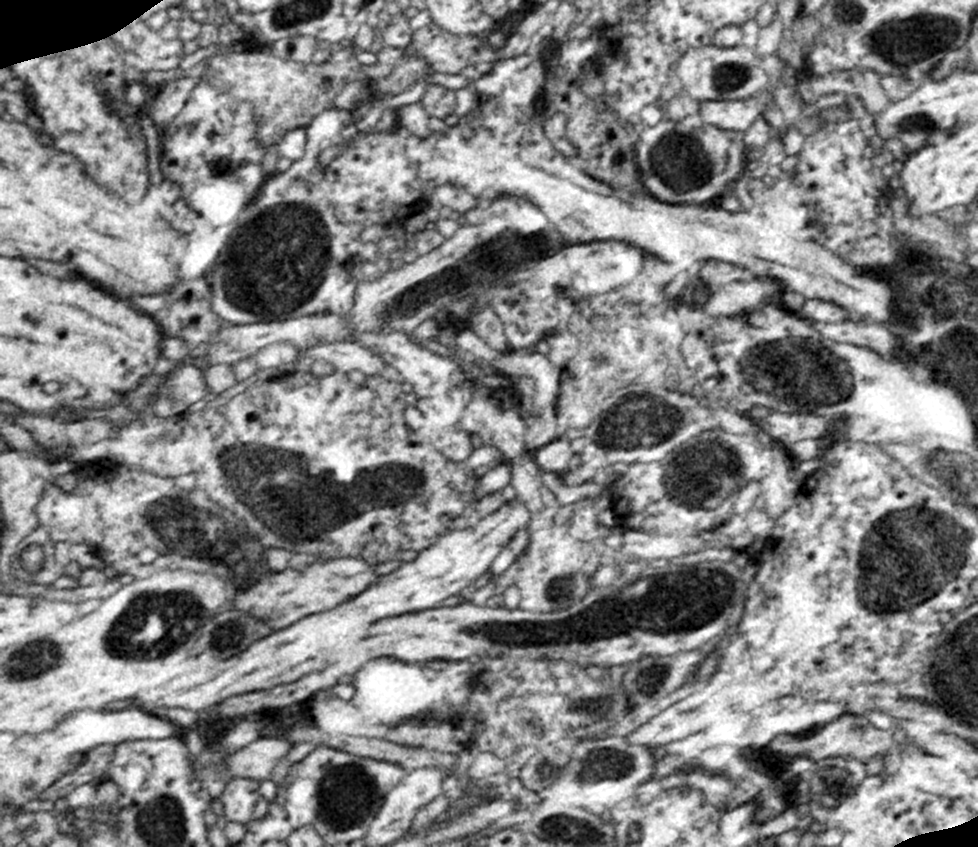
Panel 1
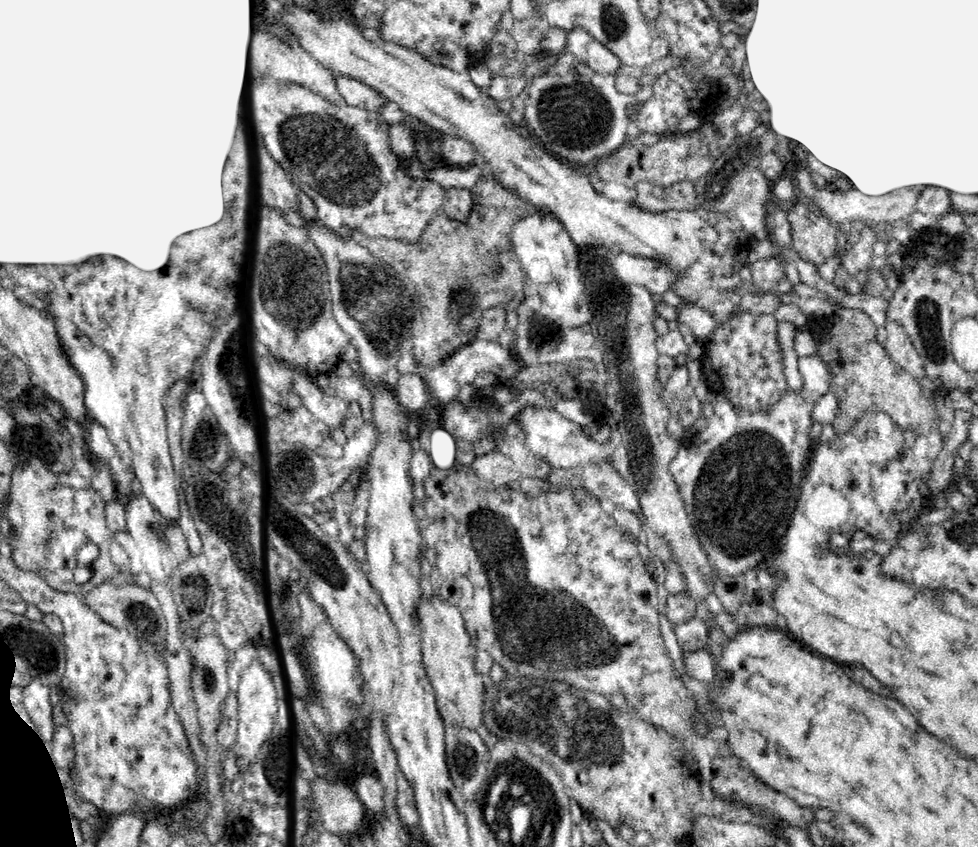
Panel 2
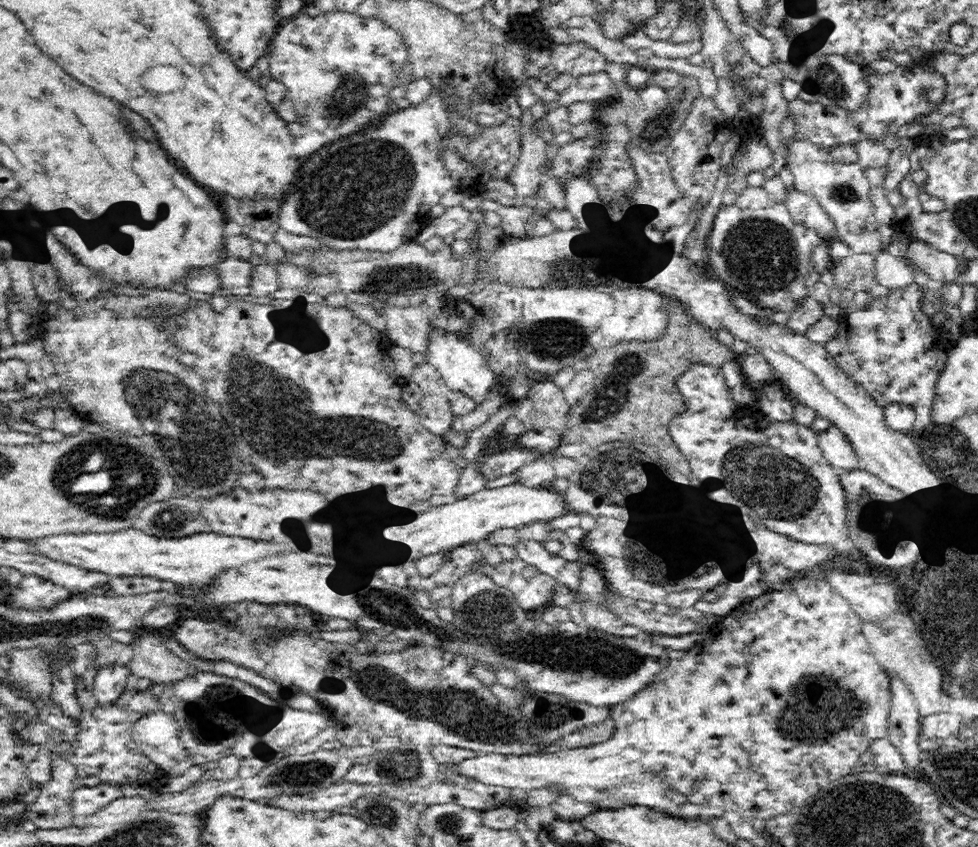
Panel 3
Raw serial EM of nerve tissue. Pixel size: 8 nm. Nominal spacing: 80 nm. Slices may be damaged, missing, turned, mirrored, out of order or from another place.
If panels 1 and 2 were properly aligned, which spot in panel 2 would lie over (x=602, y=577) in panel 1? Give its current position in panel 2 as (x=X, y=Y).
(x=278, y=428)

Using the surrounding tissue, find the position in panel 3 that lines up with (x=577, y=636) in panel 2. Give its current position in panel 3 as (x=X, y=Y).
(x=259, y=384)

